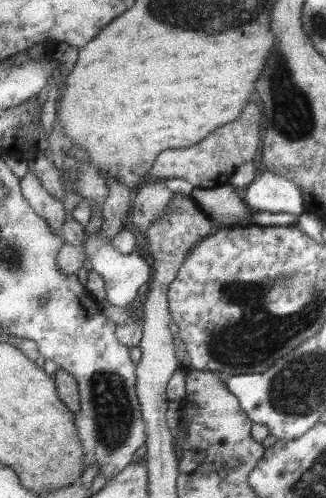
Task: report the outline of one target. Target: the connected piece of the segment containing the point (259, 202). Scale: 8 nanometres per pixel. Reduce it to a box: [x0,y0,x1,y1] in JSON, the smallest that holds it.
[244,168,307,216]

